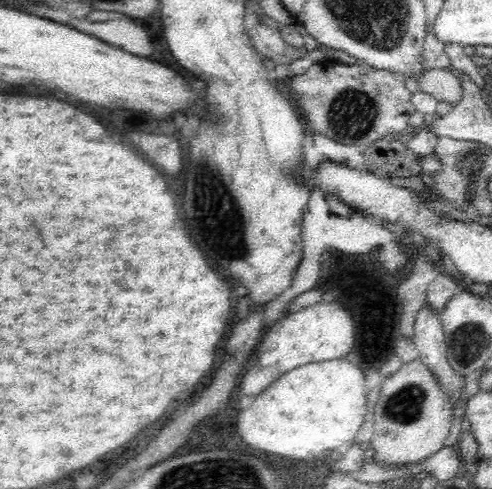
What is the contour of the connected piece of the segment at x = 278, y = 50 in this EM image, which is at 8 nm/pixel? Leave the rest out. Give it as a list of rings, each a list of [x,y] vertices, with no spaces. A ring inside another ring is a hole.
[[[261,22],[248,29],[247,34],[260,54],[268,60],[274,60],[276,64],[289,65],[306,52],[304,48],[286,43],[280,30]]]

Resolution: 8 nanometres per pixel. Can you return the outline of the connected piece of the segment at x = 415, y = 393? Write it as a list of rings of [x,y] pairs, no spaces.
[[[420,358],[403,363],[394,374],[388,375],[381,382],[379,397],[373,410],[374,436],[370,442],[370,446],[375,450],[374,457],[386,462],[381,465],[384,468],[396,468],[417,463],[433,452],[440,450],[444,446],[446,438],[448,438],[454,408],[456,408],[454,399],[450,395],[446,395],[438,377],[422,363]]]

